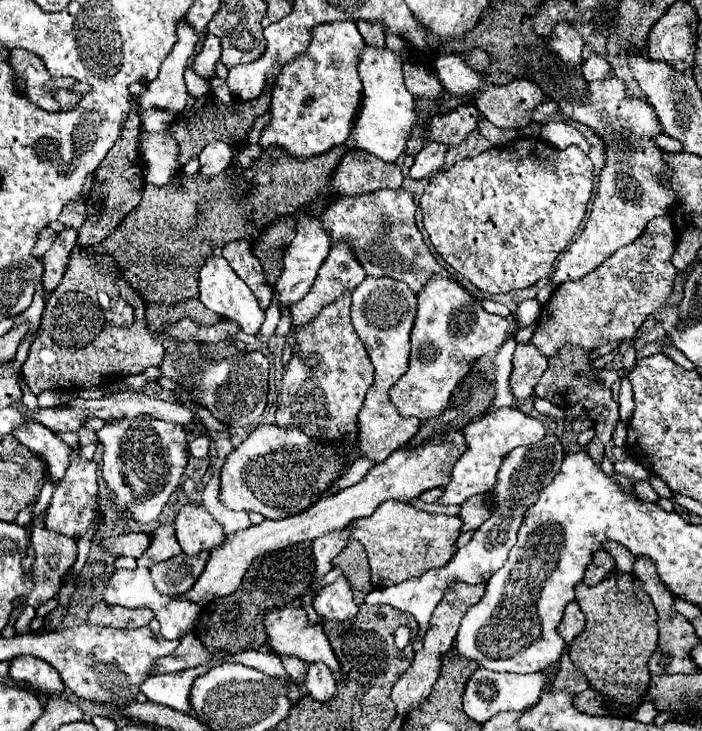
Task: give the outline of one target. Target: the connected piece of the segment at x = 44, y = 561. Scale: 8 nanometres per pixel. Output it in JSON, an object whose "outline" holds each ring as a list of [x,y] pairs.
{"outline":[[[46,513],[34,517],[34,521],[32,521],[32,545],[36,551],[36,561],[34,561],[34,589],[26,597],[26,603],[30,607],[42,607],[42,603],[46,603],[48,599],[52,599],[58,593],[66,571],[74,565],[74,561],[78,557],[76,541],[72,537],[58,533],[58,531],[46,529],[44,519],[46,519]]]}

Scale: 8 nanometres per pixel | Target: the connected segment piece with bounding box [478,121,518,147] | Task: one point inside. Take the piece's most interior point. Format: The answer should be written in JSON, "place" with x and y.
{"place":[498,137]}

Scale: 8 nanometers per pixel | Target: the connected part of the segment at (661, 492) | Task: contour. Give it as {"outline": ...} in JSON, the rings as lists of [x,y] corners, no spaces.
{"outline":[[[650,475],[649,483],[652,488],[657,492],[659,498],[672,499],[673,492],[671,489],[656,475]]]}

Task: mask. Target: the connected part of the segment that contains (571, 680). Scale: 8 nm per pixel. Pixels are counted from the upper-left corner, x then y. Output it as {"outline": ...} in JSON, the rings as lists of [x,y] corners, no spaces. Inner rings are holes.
{"outline":[[[568,650],[564,653],[560,659],[560,671],[552,684],[552,691],[559,692],[566,689],[572,694],[581,693],[590,687],[588,680],[570,662],[570,657],[567,654]]]}

